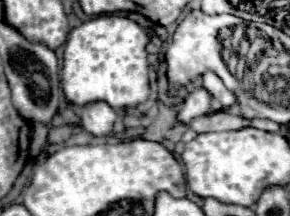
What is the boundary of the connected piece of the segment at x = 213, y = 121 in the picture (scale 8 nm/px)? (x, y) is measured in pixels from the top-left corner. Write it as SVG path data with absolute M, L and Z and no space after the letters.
M212 112L192 120L192 130L196 132L218 132L218 130L238 130L244 126L254 126L272 132L272 120L246 120L242 116L232 116L228 112Z

